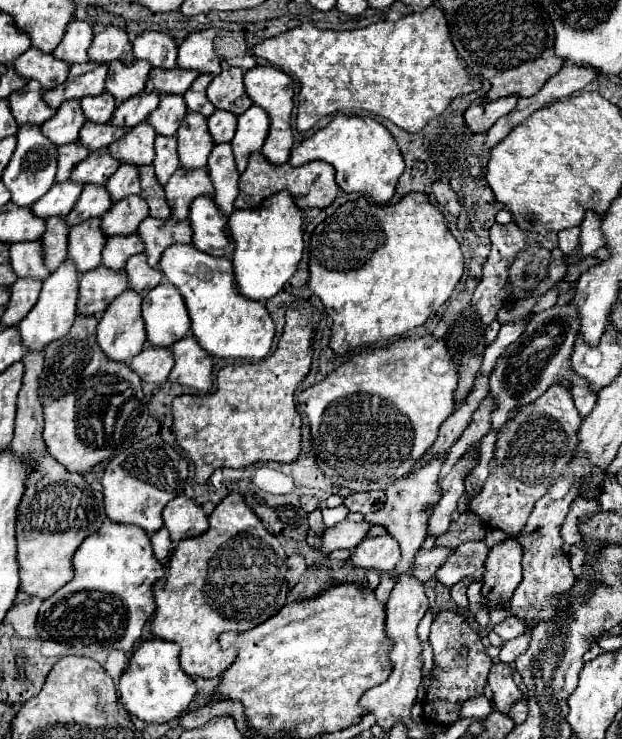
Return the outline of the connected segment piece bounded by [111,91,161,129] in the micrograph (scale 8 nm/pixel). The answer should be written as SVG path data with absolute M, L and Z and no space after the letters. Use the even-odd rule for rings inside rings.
M155 91L153 93L141 93L133 99L127 99L123 103L119 103L119 107L115 109L113 117L111 117L111 123L115 127L135 127L139 123L143 123L151 111L157 109L159 105L159 97Z

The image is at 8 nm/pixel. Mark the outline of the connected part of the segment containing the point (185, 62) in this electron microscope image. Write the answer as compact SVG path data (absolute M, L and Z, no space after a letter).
M213 27L189 35L179 47L177 67L217 75L221 71L221 67L219 67L221 61L219 61L217 53L213 51L215 35L217 35L217 29L213 29Z

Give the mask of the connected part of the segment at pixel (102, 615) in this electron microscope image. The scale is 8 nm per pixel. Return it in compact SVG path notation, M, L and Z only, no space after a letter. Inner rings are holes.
M107 521L99 531L91 533L77 553L73 555L75 579L61 587L55 595L43 601L37 633L41 639L53 639L65 645L101 645L105 649L121 649L131 651L135 641L141 637L141 631L149 617L155 611L155 595L153 585L163 577L165 567L155 559L149 535L145 529L137 525L123 525Z

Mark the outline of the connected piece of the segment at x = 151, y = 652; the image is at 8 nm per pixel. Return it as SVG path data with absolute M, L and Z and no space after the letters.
M145 641L131 657L129 669L119 679L123 707L145 723L169 723L181 717L197 693L195 679L179 665L179 645L173 641Z

